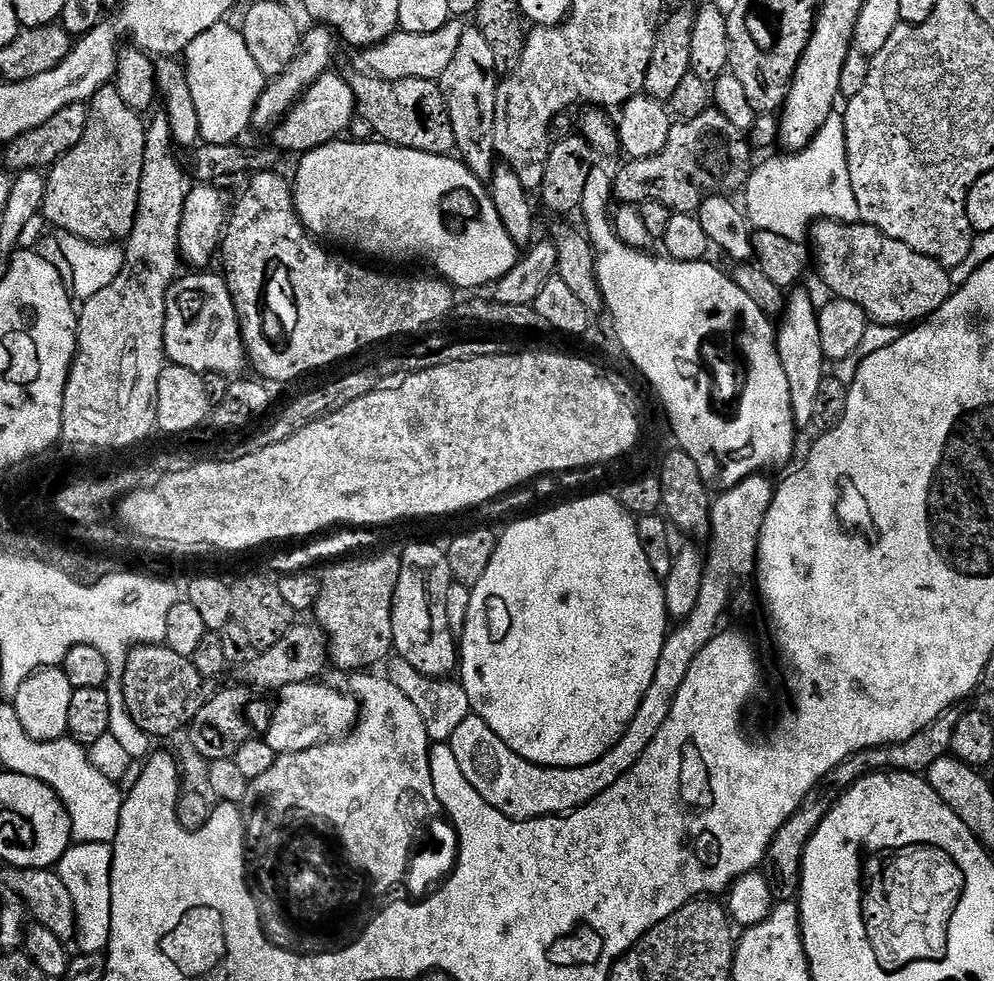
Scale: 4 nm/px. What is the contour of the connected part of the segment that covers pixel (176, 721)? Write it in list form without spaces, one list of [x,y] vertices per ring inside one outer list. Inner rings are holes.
[[[142,644],[133,648],[122,672],[127,715],[147,736],[153,738],[172,736],[179,728],[180,731],[187,729],[210,695],[209,685],[204,676],[198,674],[191,659],[174,654],[174,650],[164,644]]]

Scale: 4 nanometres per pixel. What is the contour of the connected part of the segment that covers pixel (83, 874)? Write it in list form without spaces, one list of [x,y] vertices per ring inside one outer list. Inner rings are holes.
[[[78,844],[60,859],[58,871],[66,891],[74,901],[76,915],[75,947],[86,954],[98,954],[107,949],[110,942],[110,878],[112,877],[111,844]]]

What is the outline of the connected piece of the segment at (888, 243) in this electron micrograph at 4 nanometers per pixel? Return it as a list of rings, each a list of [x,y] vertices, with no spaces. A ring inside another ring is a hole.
[[[817,220],[810,228],[811,240],[814,272],[816,268],[821,282],[832,291],[833,297],[862,306],[873,324],[915,326],[933,316],[953,294],[949,269],[869,224]]]

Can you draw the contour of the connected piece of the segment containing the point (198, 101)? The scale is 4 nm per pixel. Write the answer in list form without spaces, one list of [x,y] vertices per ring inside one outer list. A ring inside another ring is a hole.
[[[221,22],[210,26],[182,53],[182,63],[188,74],[190,82],[190,94],[194,94],[194,110],[198,112],[198,126],[200,138],[206,144],[235,144],[241,138],[244,131],[252,128],[252,115],[256,109],[256,103],[264,93],[266,78],[262,70],[258,70],[254,63],[254,57],[246,47],[246,38],[239,27],[231,28],[228,22]]]

